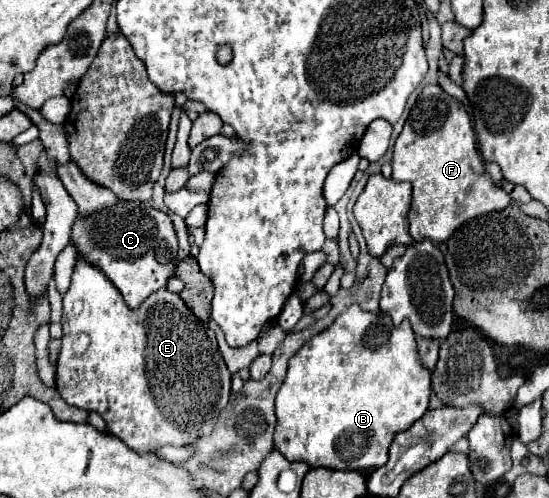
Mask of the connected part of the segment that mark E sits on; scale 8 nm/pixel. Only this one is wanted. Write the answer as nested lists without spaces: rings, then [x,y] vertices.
[[[77,257],[71,285],[63,299],[63,319],[57,389],[69,405],[99,413],[109,431],[139,455],[151,453],[163,445],[189,445],[213,431],[231,395],[231,373],[219,353],[215,333],[187,309],[177,293],[159,289],[137,309],[129,309],[105,273],[83,257]]]

